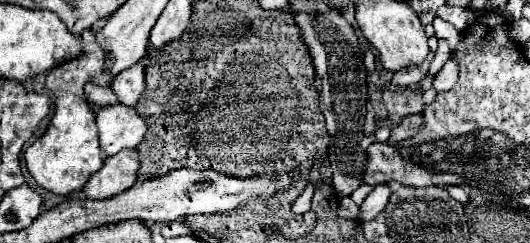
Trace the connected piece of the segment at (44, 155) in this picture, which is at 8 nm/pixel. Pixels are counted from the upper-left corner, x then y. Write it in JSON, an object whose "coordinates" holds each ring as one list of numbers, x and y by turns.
{"coordinates":[[92,31,82,33,84,41,84,53,78,59,72,59,68,63,58,65,48,75,48,89,56,95,56,113,50,119,50,125,46,133,32,143,26,149,26,167,30,175,36,179,36,183,56,195,70,195,74,191,80,191,88,177,96,173,102,163,104,155,100,151,98,131,94,123,94,111,88,107,86,95,84,95,84,83,88,79,94,79,100,85,108,85,110,79,106,75,106,55,100,49,100,45,94,39]]}

